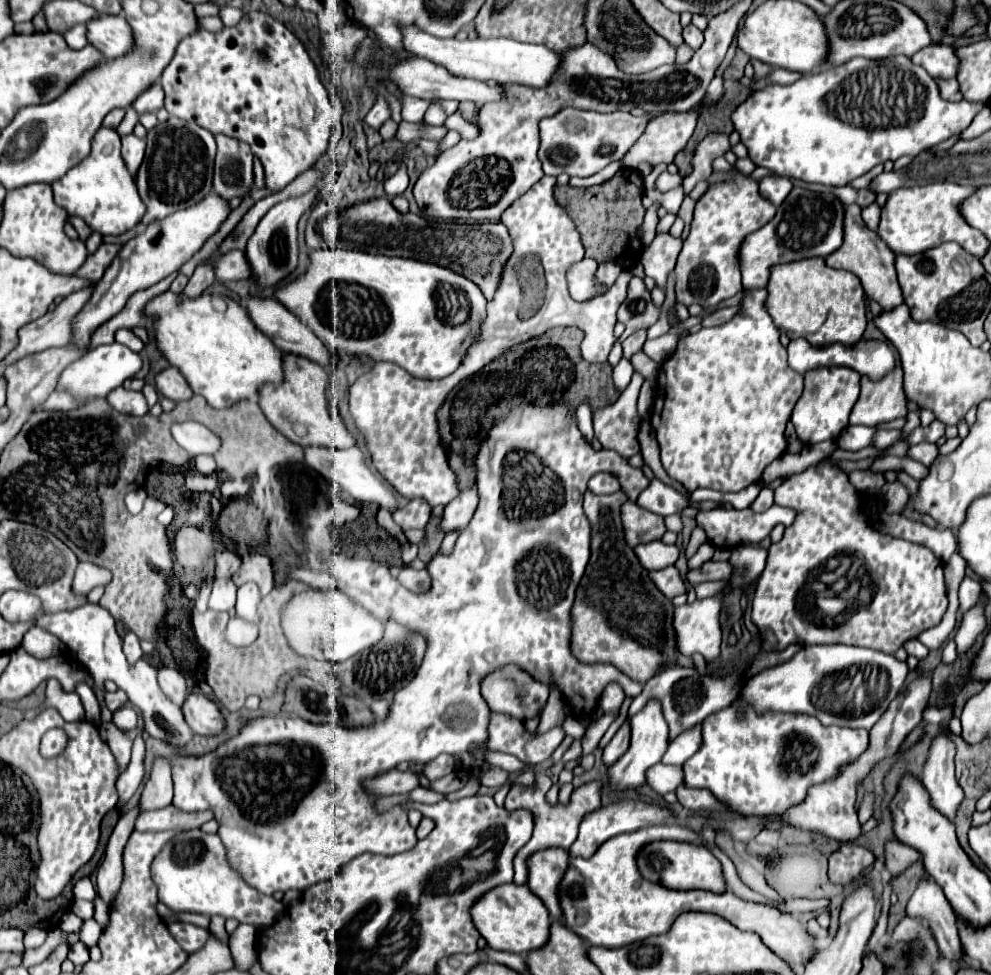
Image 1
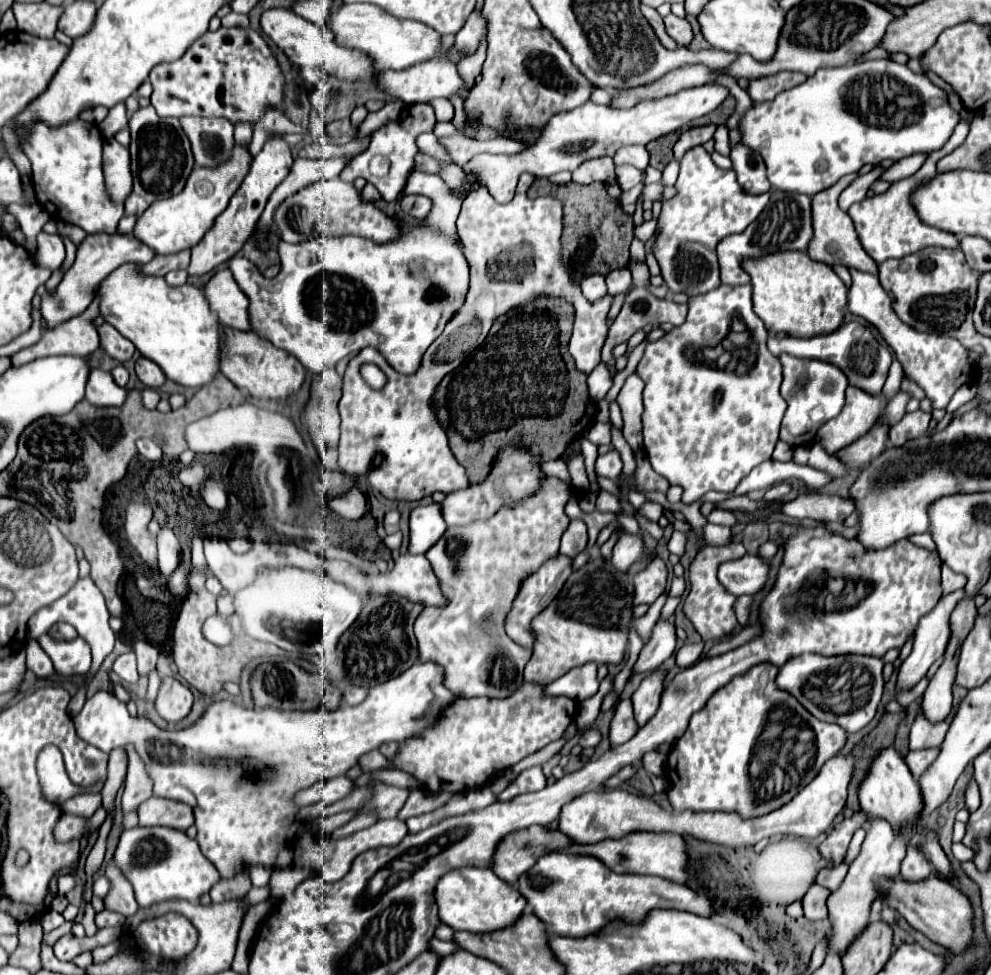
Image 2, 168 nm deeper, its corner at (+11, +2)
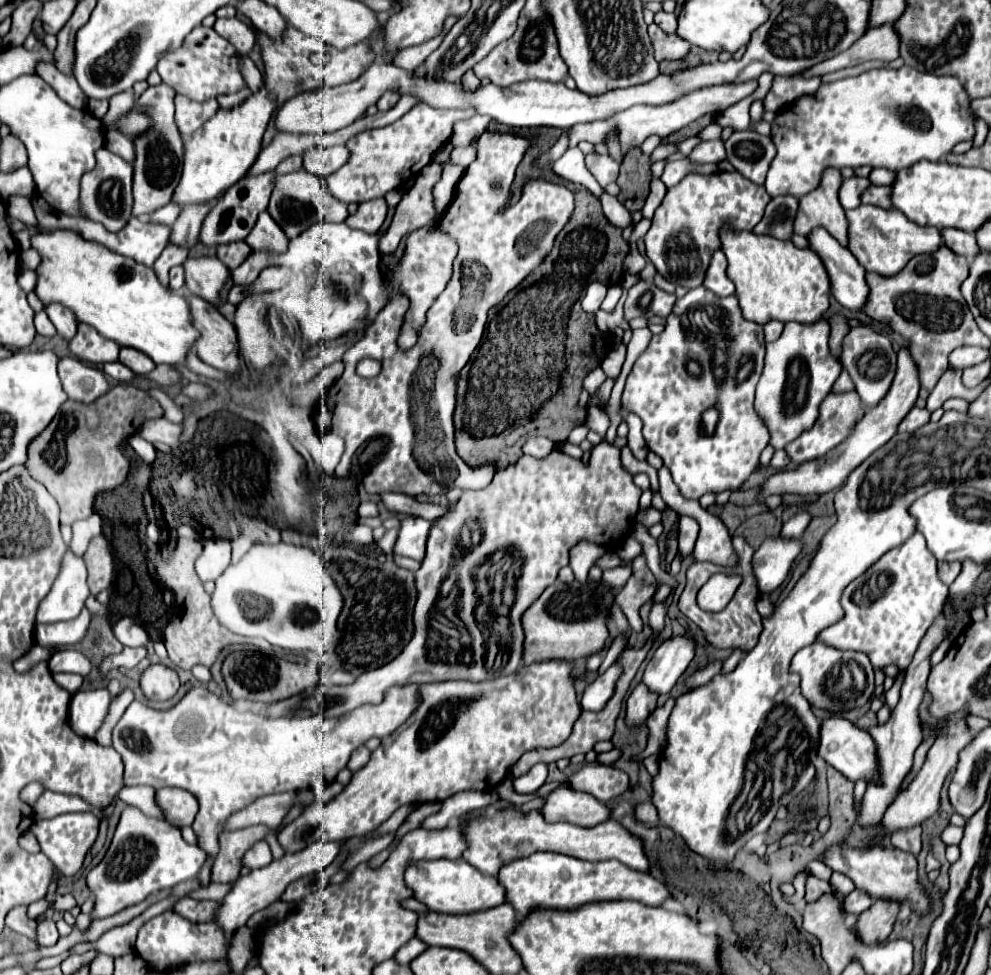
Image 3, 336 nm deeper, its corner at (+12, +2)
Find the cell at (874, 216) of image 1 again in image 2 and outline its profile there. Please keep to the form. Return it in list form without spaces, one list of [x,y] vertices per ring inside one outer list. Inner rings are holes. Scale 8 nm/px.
[[[875,167],[875,169],[871,169],[867,175],[857,177],[857,179],[841,193],[841,197],[839,197],[839,207],[841,207],[843,211],[847,211],[853,203],[861,203],[861,201],[867,197],[867,191],[869,191],[871,183],[873,183],[875,179],[879,179],[881,171],[883,171],[881,167]]]

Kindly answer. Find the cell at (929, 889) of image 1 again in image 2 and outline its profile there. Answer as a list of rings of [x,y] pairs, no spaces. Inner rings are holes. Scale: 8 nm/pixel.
[[[917,843],[907,847],[907,855],[901,863],[901,877],[909,879],[909,881],[917,881],[917,879],[925,879],[931,873],[931,865],[925,859],[925,853],[919,849]]]

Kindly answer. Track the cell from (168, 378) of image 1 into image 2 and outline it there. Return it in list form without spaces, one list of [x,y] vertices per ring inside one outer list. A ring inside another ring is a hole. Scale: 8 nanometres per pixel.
[[[139,357],[137,363],[135,363],[135,373],[137,377],[147,385],[147,387],[161,387],[165,383],[165,375],[163,371],[159,369],[157,363],[149,361],[147,357]]]

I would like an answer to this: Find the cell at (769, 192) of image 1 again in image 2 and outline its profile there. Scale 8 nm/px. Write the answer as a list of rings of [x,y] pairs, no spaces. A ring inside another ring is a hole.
[[[737,143],[731,147],[733,171],[737,173],[739,185],[753,195],[771,191],[771,185],[765,177],[765,163],[757,151],[747,147],[745,143]]]

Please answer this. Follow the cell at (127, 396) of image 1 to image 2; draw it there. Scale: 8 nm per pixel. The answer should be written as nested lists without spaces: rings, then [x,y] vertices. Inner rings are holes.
[[[93,367],[89,377],[87,377],[87,385],[85,385],[85,399],[95,405],[95,407],[119,407],[123,405],[127,397],[127,391],[119,385],[115,385],[111,373]]]

